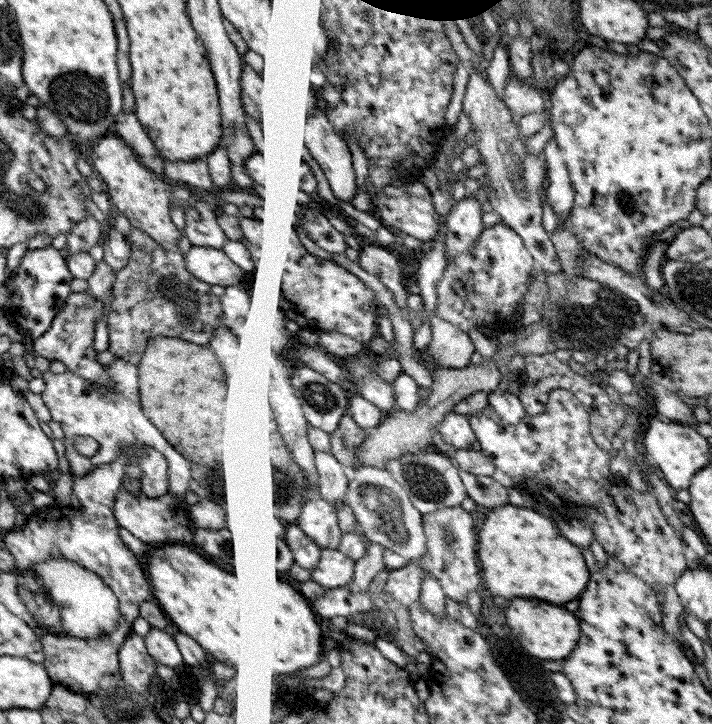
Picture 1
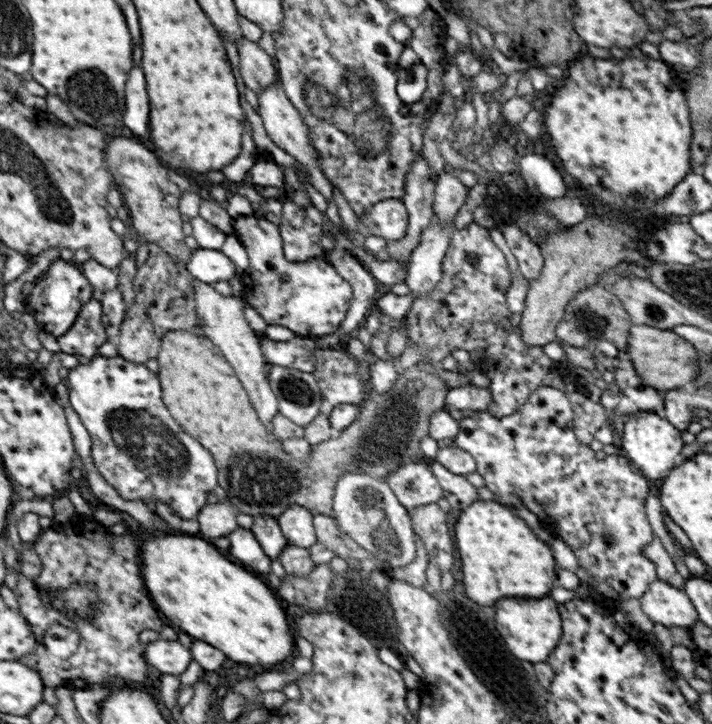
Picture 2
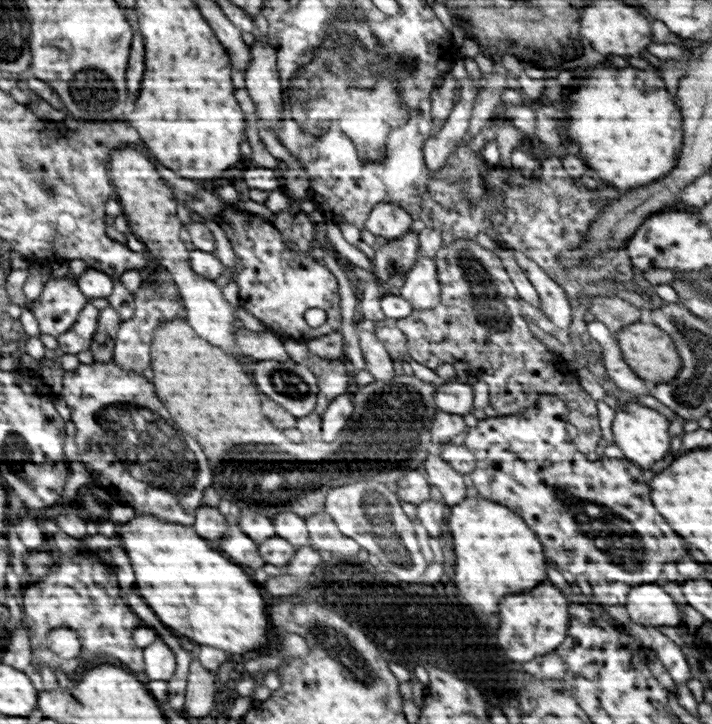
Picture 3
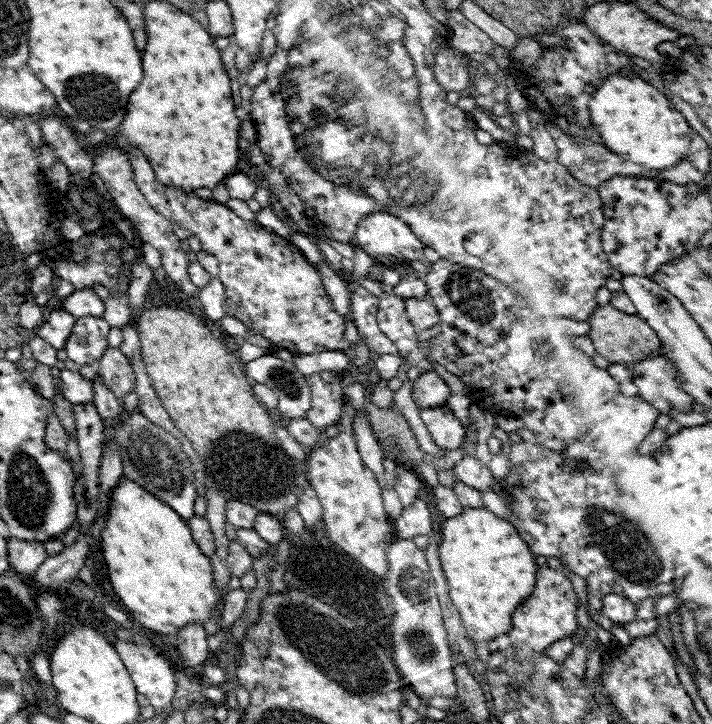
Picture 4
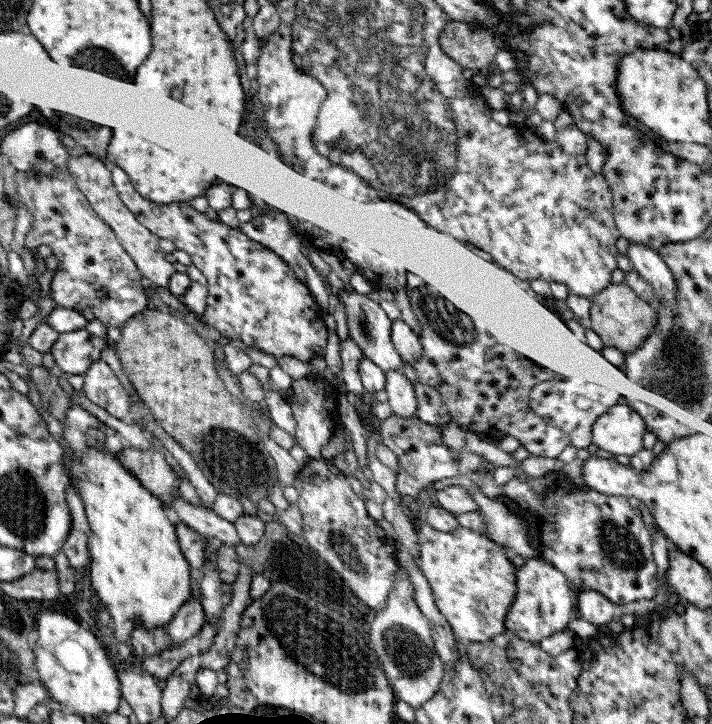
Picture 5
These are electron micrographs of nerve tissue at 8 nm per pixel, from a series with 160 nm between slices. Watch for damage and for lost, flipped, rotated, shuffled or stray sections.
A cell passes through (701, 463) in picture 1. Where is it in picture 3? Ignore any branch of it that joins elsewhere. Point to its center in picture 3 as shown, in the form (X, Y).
(643, 434)

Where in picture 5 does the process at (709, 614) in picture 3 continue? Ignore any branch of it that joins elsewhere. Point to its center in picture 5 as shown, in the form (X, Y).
(688, 577)

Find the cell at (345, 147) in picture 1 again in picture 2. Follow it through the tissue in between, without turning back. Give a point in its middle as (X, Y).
(285, 125)

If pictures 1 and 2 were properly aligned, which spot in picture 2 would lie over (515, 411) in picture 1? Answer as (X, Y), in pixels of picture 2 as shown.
(497, 410)

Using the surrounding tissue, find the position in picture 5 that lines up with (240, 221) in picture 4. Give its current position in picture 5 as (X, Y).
(229, 229)

